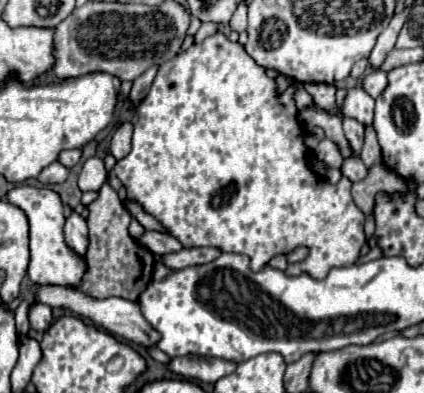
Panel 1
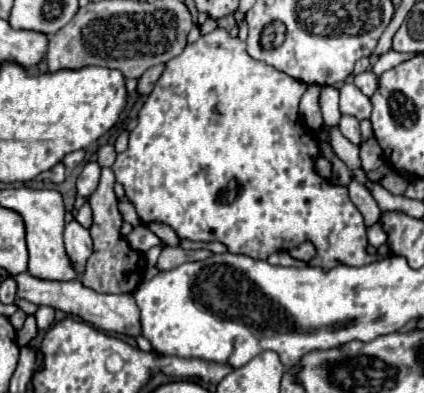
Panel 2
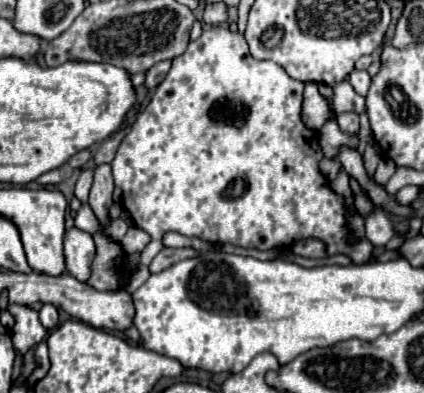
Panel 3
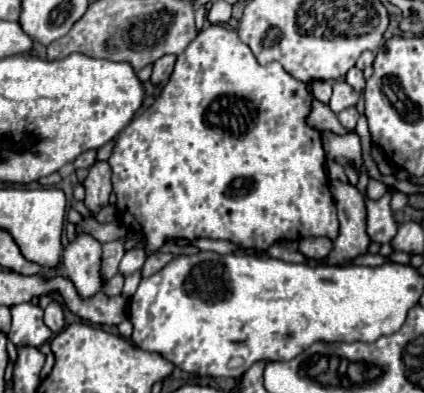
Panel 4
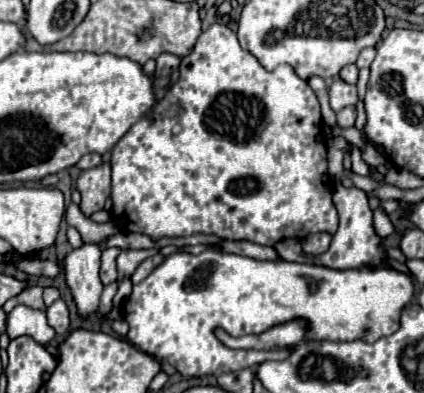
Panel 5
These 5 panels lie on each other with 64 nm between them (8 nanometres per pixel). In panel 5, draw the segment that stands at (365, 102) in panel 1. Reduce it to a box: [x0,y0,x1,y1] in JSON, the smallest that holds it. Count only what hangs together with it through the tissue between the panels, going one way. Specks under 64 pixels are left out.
[330,78,358,112]

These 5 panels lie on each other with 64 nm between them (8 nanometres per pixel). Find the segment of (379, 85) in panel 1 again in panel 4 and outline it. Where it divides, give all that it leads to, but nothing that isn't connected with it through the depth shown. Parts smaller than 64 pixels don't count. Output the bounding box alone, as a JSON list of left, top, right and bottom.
[346,68,366,92]

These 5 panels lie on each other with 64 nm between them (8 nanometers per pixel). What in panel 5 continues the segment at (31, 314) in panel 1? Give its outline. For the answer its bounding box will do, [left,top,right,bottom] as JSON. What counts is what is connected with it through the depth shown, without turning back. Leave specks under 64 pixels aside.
[46,300,70,336]

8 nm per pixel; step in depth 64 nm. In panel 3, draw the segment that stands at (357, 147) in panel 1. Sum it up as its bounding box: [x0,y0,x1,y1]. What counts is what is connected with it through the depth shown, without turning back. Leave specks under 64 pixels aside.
[338,112,358,136]

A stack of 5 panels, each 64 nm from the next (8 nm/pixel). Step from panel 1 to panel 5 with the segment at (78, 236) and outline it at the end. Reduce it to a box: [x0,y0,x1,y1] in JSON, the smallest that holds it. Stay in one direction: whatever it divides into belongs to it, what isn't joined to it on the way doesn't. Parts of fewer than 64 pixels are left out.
[64,242,102,316]

